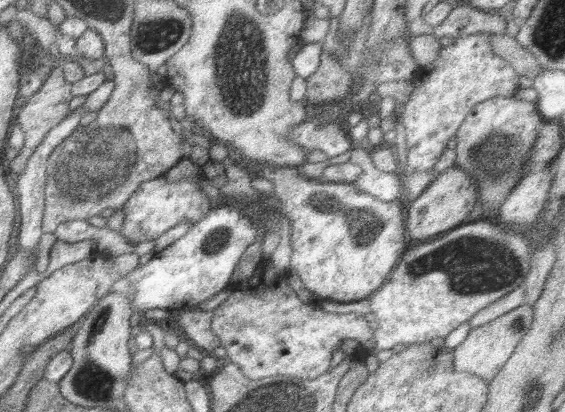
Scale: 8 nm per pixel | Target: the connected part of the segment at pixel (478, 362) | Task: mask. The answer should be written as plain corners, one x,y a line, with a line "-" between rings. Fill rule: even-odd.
520,305
500,317
496,317
494,321
474,327
468,337
456,347
452,349
454,353
454,371
458,373
472,373
484,381
492,381
498,371
502,369
502,365
508,361
508,357
514,353
516,345
524,339
524,335
528,333
530,325
532,325
532,305

